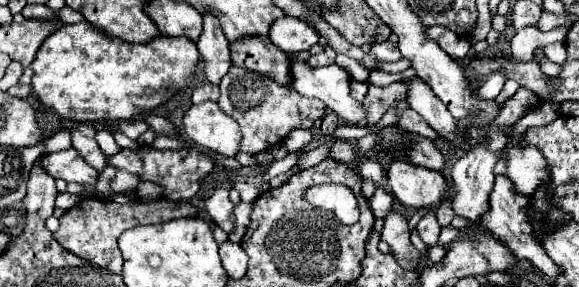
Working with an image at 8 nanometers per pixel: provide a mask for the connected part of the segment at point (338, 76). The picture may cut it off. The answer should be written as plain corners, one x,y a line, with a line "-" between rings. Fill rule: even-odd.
288,55
292,87
304,95
324,101
340,119
346,123
358,123
364,119
362,103
356,103
348,91
350,79
340,65
328,67
310,67
308,61
298,59
296,55

